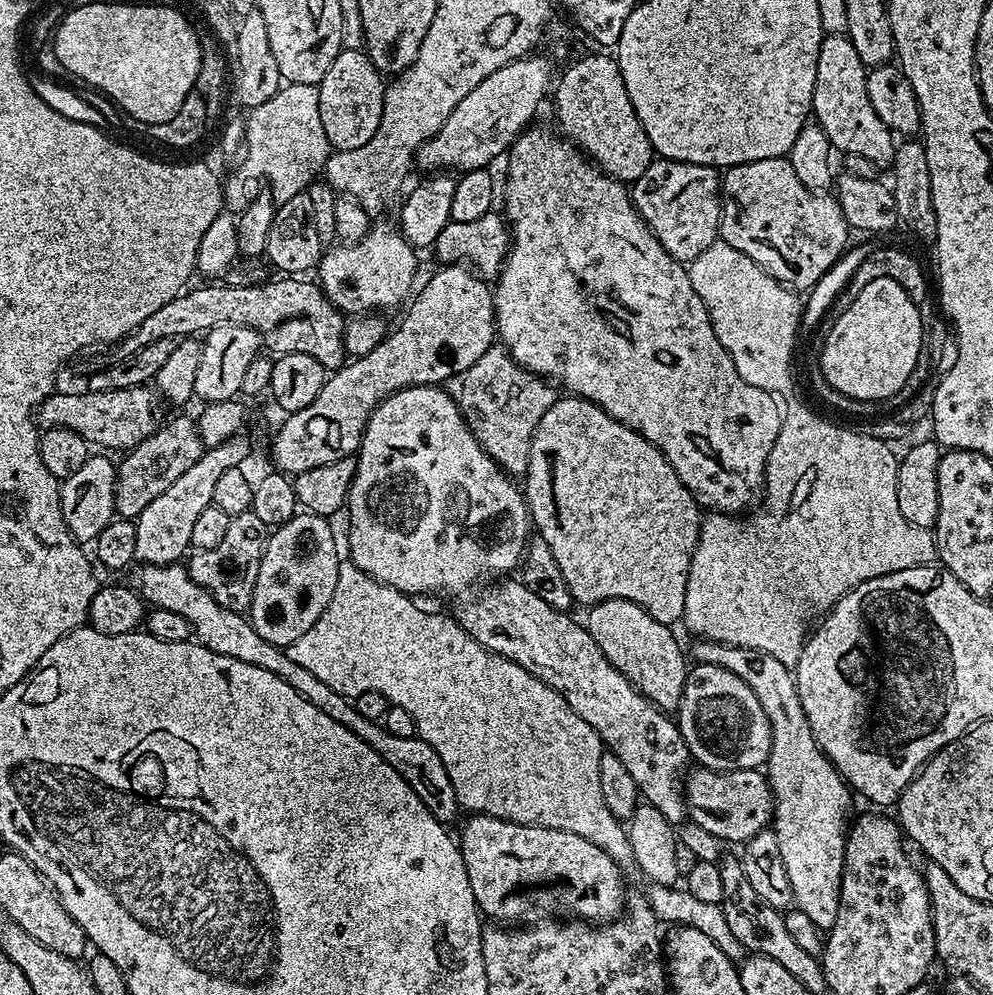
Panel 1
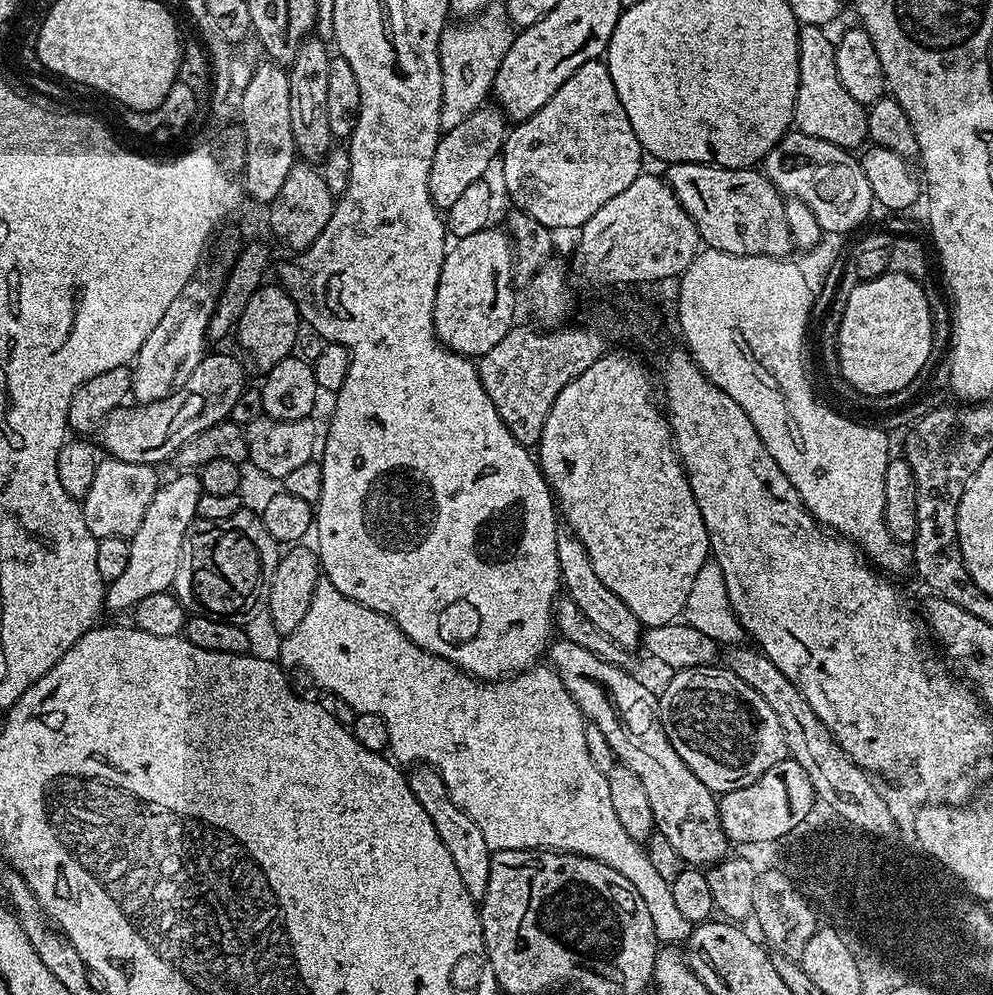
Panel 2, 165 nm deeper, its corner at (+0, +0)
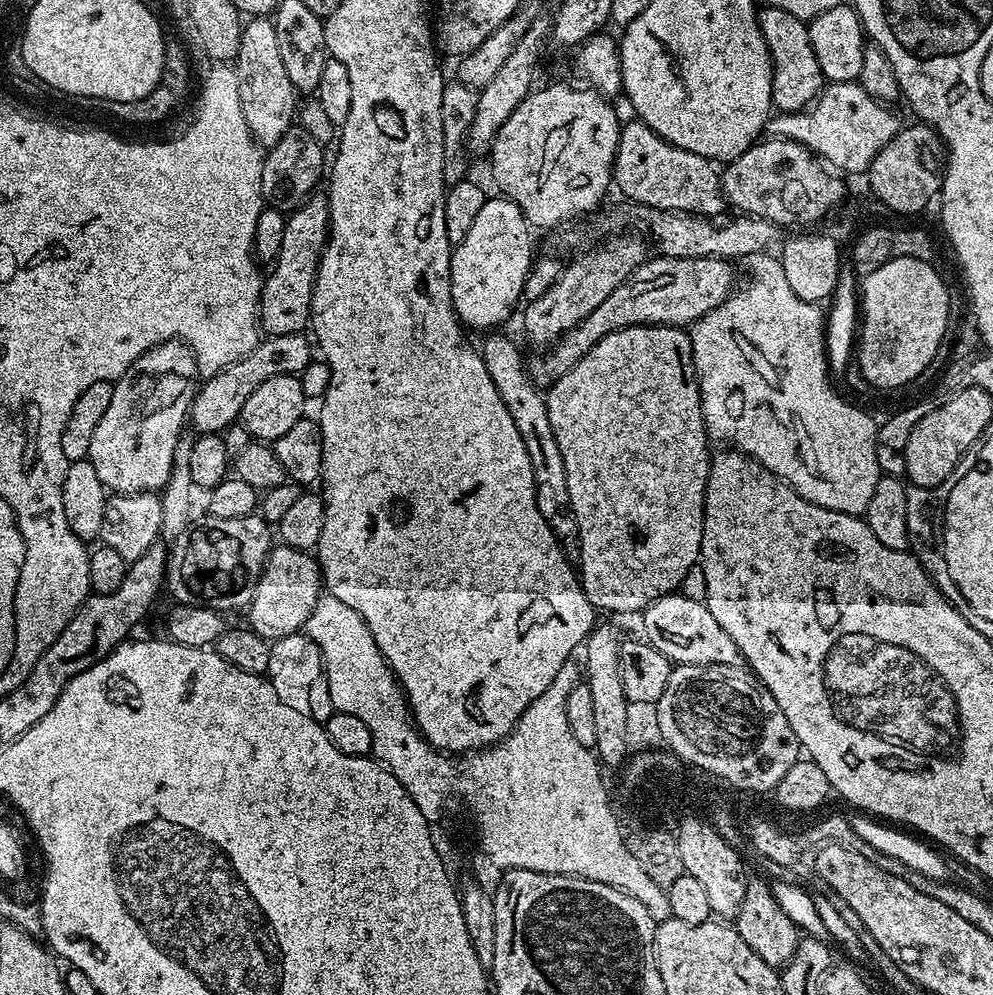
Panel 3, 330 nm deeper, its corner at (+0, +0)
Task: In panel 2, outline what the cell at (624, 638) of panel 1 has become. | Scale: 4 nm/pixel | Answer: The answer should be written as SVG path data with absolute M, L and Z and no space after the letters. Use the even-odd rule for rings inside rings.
M560 530L556 534L556 545L558 546L558 570L560 571L560 583L563 591L582 609L582 614L602 630L602 634L610 634L618 646L629 650L639 649L642 644L642 625L638 618L634 618L634 613L630 611L630 606L614 594L614 590L609 590L607 586L602 586L602 578L594 574L594 566L590 566L590 554L586 554L586 548L571 530Z

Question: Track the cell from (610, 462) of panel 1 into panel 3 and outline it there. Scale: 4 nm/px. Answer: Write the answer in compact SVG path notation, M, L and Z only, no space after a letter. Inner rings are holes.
M632 325L614 330L602 338L562 378L558 378L547 389L550 426L554 426L554 438L558 438L558 450L562 450L562 462L566 462L566 490L570 490L570 506L580 531L580 555L578 575L584 588L584 599L589 600L593 609L604 612L643 613L652 603L663 596L671 596L683 585L686 574L700 563L702 530L704 529L704 495L710 471L710 437L704 423L700 387L692 357L692 343L683 327L666 325Z

